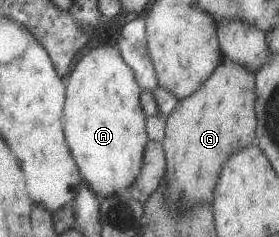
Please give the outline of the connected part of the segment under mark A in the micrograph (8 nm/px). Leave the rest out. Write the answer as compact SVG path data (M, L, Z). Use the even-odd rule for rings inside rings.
M110 42L80 57L70 73L63 107L66 143L78 164L83 183L99 200L126 191L136 183L148 143L146 112L140 103L143 91L133 69Z

